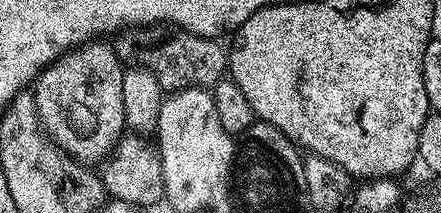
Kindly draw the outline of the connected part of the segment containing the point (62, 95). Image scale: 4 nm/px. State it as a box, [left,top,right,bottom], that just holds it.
[33,42,125,166]

